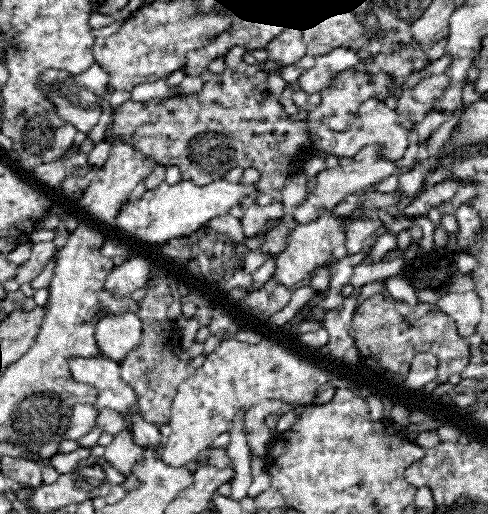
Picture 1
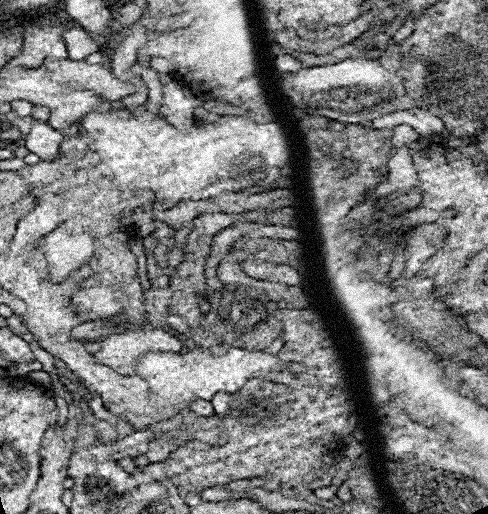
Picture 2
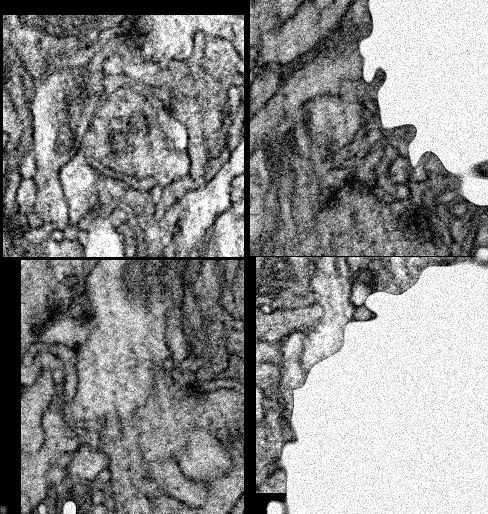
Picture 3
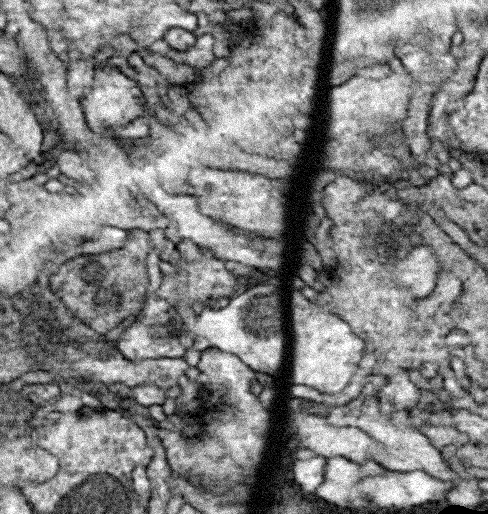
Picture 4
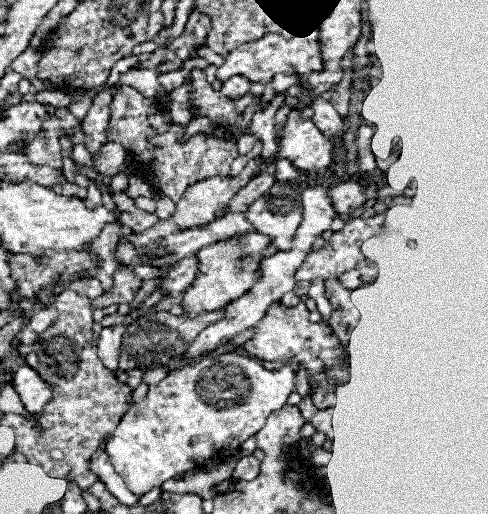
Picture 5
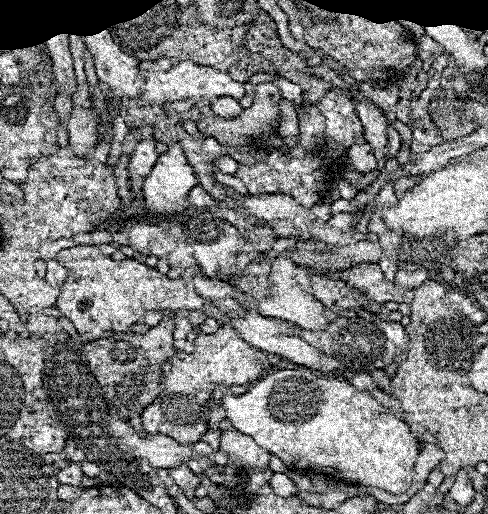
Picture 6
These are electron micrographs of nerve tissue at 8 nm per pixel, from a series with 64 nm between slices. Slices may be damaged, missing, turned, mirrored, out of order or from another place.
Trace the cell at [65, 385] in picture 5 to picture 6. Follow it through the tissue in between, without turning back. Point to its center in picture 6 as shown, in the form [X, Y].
[434, 383]

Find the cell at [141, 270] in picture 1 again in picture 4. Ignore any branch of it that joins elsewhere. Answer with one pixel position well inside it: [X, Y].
[396, 211]

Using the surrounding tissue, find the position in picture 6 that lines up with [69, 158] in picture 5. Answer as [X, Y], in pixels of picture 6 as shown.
[404, 149]

